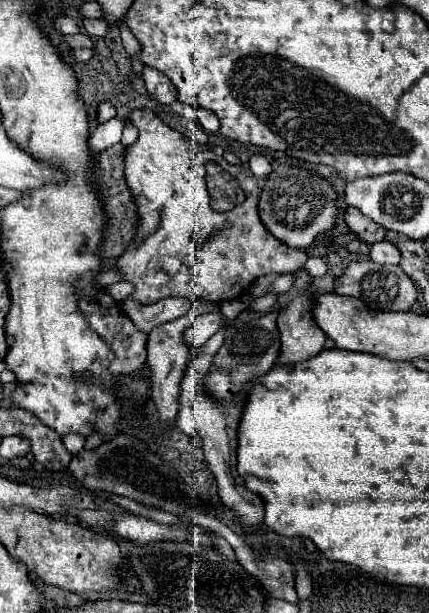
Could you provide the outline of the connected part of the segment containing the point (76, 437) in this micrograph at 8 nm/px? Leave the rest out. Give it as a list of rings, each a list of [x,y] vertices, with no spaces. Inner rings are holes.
[[[69,433],[62,437],[62,442],[68,452],[74,456],[84,448],[85,439],[79,434]]]

